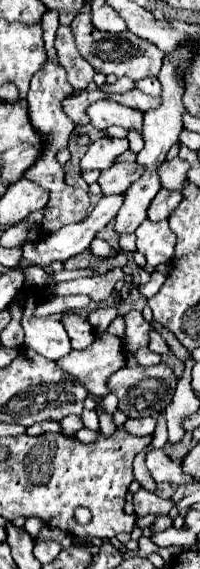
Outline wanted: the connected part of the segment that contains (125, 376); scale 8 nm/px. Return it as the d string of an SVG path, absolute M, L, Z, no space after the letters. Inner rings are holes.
M158 364L152 368L124 366L110 376L108 390L118 396L118 410L122 410L128 418L156 416L156 414L164 412L164 408L172 402L172 396L176 390L176 376L174 376L172 368L168 368L166 364Z

